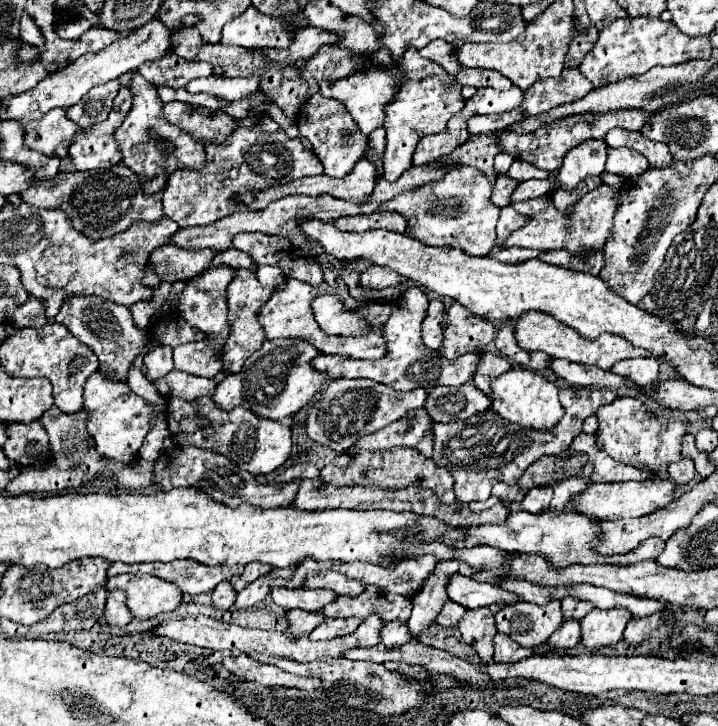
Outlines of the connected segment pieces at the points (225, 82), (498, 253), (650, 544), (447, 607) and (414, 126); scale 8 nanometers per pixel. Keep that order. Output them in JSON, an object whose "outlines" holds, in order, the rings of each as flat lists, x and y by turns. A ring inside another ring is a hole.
{"outlines":[[[210,75,208,79,194,79,186,85,188,93,208,93,214,95,216,99,224,101,236,101,244,99,250,93,254,93,260,85,260,77,250,77,250,79,228,79,228,77,216,77]],[[498,245,498,247,492,251,490,257,496,257,496,259,500,259,500,261,504,261,504,263,520,263,520,261,534,259,534,257,538,257,538,255,542,255,542,251,530,251,530,249,504,249,504,247]],[[654,537,654,539,644,541,638,549,620,555,620,559,622,559,620,563,628,565,628,563,640,563,640,561,644,561,644,559,656,559,656,557,662,553,662,549,664,549,664,543,662,543,658,537]],[[446,601,444,607,440,609,440,615,436,617,434,623,442,625,442,627,454,627,454,625,458,625,460,617,464,615,464,611,466,611,466,609,464,609,462,605,456,605,454,601]],[[408,47,402,55,400,63,400,87,394,95,394,99,386,105,386,151,384,151,384,179,396,181,404,171,412,167,412,155,418,145,418,141,432,133,442,133,446,129,446,123,452,115,456,115,464,107,462,97,462,85,446,73,438,63,432,63,430,59,422,59,418,55,418,49]]]}

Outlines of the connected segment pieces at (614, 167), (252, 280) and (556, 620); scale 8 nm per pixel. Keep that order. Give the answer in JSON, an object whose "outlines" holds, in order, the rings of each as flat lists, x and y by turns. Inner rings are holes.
{"outlines":[[[621,148,609,149,609,156,605,165,608,173,620,175,624,178,637,177,649,167,647,159,637,151]],[[240,269,236,279,232,281,232,285,228,287,228,319,230,319,230,325,232,325,232,333,224,345,224,369,230,369,232,373,238,373,244,365,244,361,256,351,262,347,262,343,266,341,266,335,264,335,264,329,262,325,258,323,258,313,260,313,260,307,272,297,272,289,266,289,258,283,256,275,248,269]],[[548,601,546,605,516,603,502,607,496,613,496,627,500,633,508,633,522,647,538,647,550,639,550,635,562,625,560,601]]]}

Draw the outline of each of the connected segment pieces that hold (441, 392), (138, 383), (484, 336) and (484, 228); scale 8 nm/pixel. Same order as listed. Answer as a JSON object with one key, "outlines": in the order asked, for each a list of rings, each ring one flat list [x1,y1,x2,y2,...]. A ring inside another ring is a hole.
{"outlines":[[[472,381,460,387,432,387,428,391,424,409,436,423,450,423,484,413,490,407,490,397,480,393]],[[142,355,136,357,134,361,134,367,130,369,130,375,128,375,128,387,130,391,134,391,136,395,144,397,148,403,154,403,154,405,160,405,160,409,166,409,166,399,154,389,154,385,140,373,140,367,142,367]],[[456,305,448,313,448,327,444,331,440,353,446,359,456,359,466,353,480,353,494,337,496,331,490,321,468,313,462,305]],[[452,169,444,181,424,185,412,193,402,193,398,199,382,205,382,211,398,211,408,217,408,235,426,245,448,245,466,251,468,255,486,257,496,245,496,223,500,208,490,203,486,193,486,177,478,169]]]}

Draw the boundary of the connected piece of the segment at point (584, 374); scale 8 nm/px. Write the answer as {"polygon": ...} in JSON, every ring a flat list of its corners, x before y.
{"polygon":[[552,359,550,365,552,373,556,377,566,379,568,383,572,383,578,387,600,387,600,389,620,389,624,387,624,377,612,373,612,371,604,371,600,367,588,367,588,365,580,365,580,363,570,363,564,359]]}

